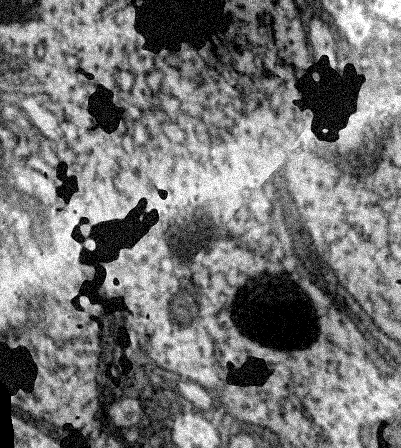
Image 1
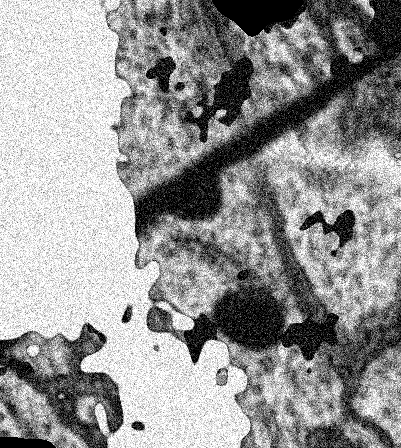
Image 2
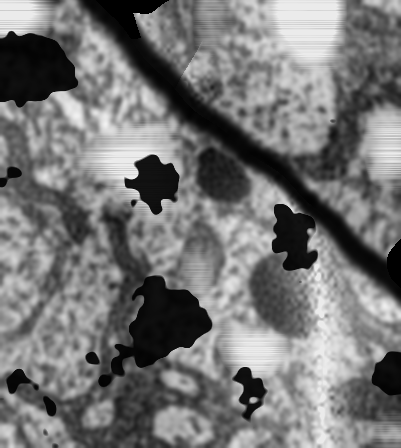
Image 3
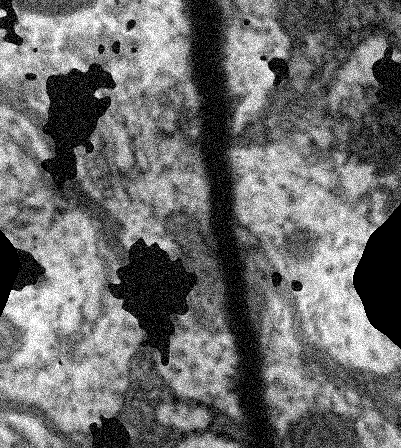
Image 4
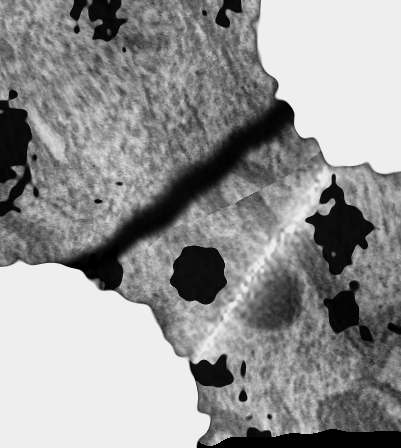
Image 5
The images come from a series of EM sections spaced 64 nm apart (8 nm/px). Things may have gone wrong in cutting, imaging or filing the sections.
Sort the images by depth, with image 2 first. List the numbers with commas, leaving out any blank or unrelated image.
2, 5, 1, 3, 4

